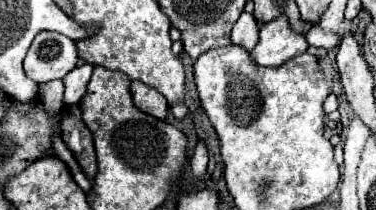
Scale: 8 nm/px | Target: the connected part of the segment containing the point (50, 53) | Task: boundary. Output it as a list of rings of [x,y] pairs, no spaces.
[[[43,30],[35,36],[25,60],[25,74],[35,82],[65,78],[77,66],[77,46],[71,38]]]

